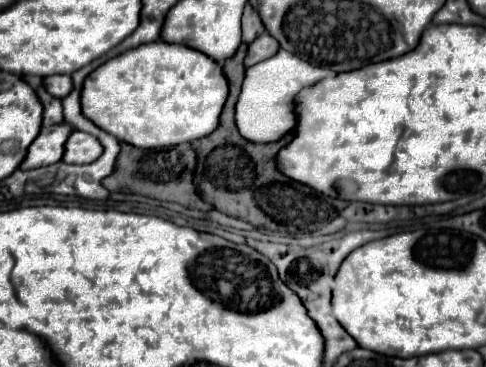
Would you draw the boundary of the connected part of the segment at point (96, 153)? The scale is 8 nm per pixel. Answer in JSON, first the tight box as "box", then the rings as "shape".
{"box":[62,129,102,163],"shape":[[[74,129],[64,143],[62,159],[64,159],[64,163],[92,163],[100,157],[100,151],[102,151],[102,147],[92,135]]]}

